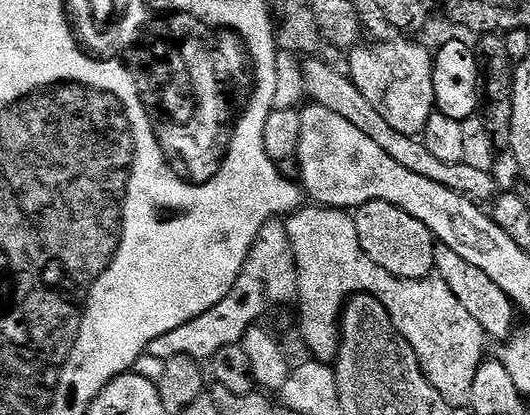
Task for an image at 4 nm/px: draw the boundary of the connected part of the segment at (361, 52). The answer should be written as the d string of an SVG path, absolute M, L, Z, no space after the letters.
M390 39L375 47L354 47L350 51L350 79L368 97L370 104L392 125L396 133L421 136L428 117L436 113L434 106L434 55L426 47L410 39Z

